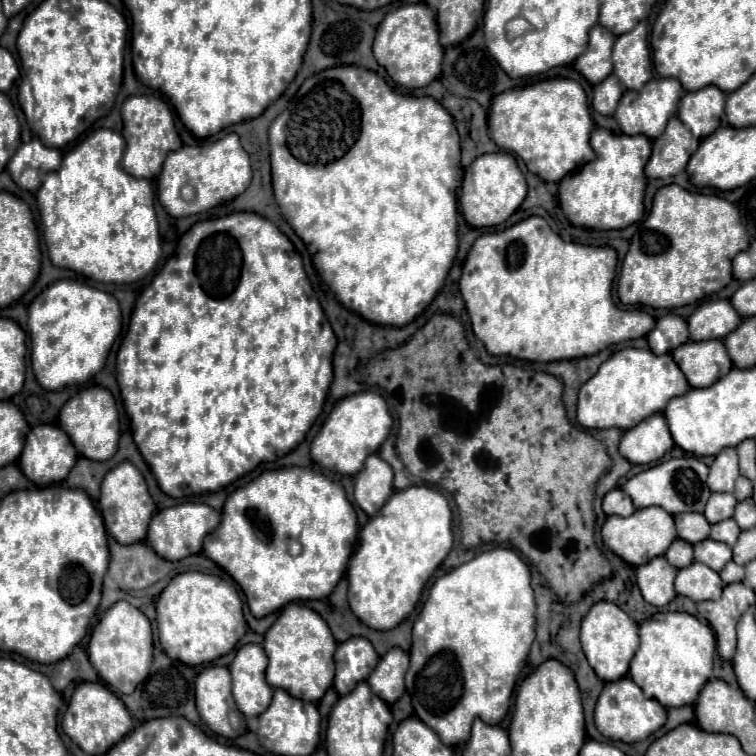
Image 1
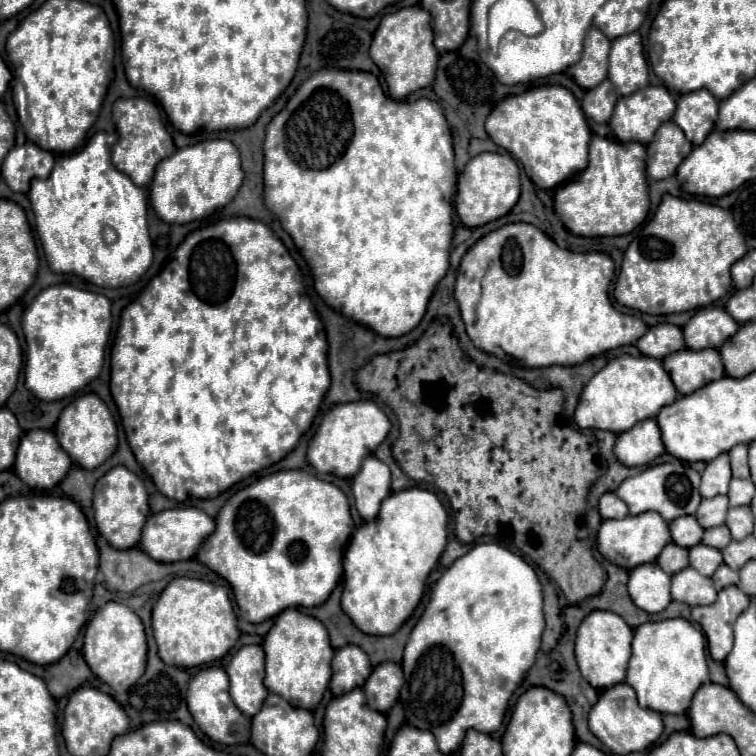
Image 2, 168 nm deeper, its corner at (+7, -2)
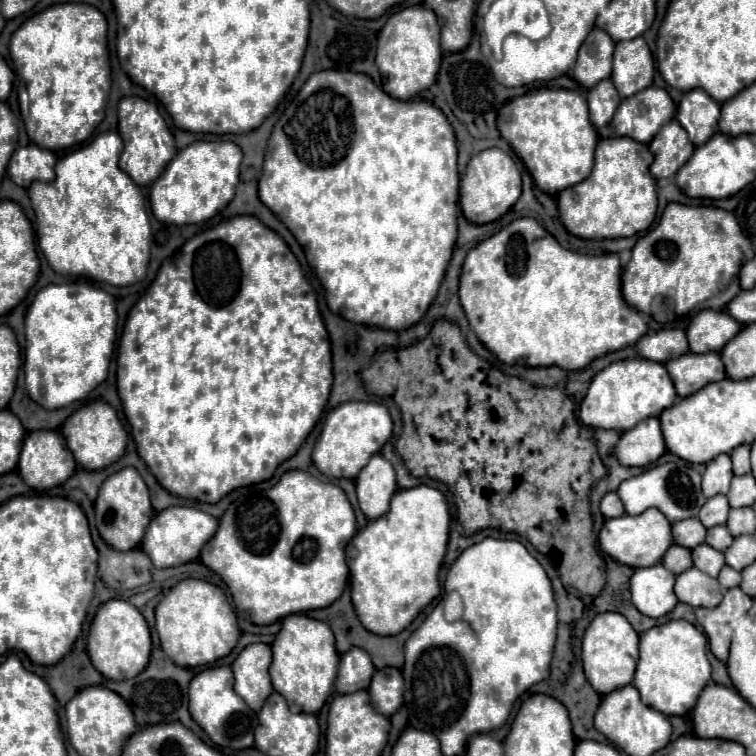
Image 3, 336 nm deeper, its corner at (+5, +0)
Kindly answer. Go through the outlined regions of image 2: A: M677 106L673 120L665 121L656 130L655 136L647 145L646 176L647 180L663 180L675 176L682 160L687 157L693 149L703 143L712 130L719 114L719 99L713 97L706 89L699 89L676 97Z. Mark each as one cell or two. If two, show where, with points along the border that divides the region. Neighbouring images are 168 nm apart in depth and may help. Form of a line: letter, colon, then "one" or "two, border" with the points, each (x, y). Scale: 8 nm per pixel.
A: two, border (673, 119), (684, 133), (684, 136), (693, 145)

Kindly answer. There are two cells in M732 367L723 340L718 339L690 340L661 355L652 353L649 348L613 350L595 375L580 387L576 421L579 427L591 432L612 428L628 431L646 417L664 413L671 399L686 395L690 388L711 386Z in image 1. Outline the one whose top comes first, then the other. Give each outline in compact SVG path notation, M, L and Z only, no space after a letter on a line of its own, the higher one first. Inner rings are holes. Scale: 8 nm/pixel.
M723 340L687 341L670 352L690 388L705 388L733 367Z
M634 347L613 350L595 375L580 387L576 421L579 427L591 432L612 428L628 431L646 417L664 413L671 399L686 395L687 391L689 382L670 353L657 355L649 348Z

